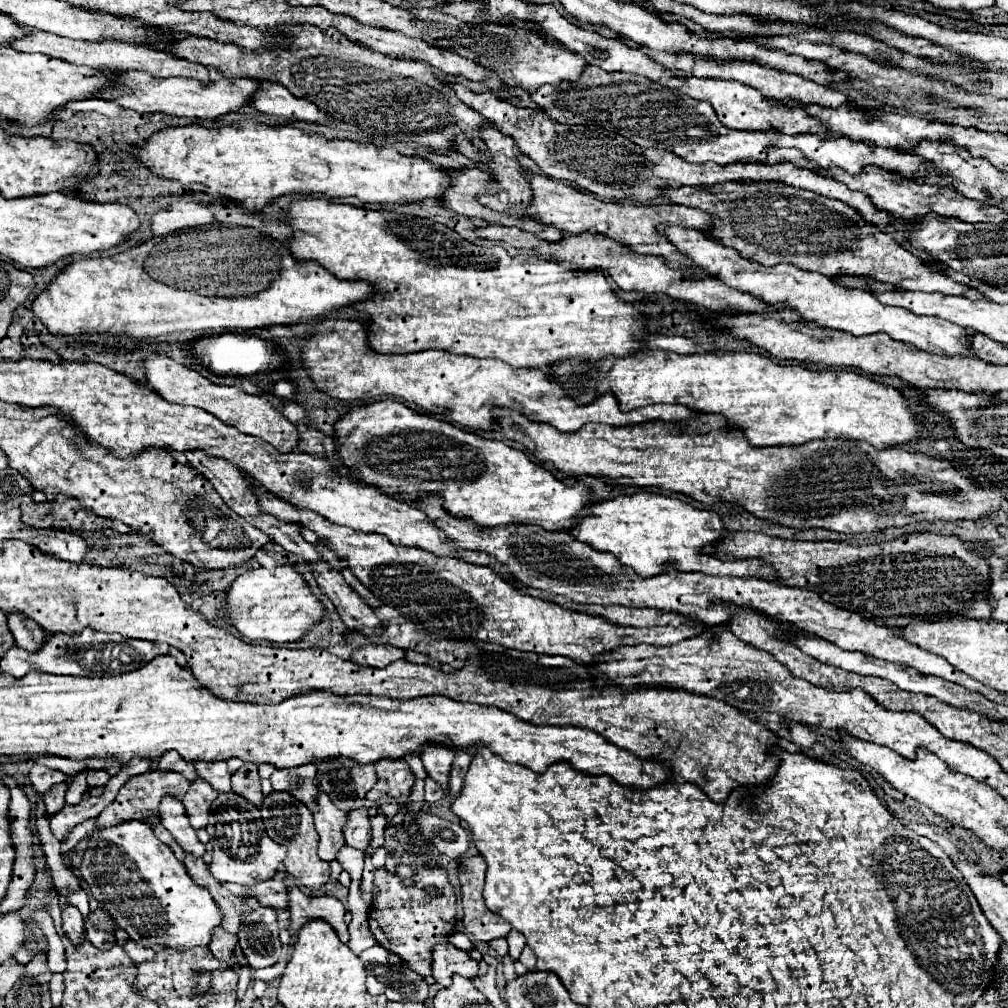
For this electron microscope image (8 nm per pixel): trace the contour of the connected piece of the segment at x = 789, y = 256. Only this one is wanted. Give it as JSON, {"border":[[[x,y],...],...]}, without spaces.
{"border":[[[733,181],[715,185],[711,189],[663,189],[661,195],[673,203],[707,211],[711,215],[709,237],[759,265],[771,267],[789,263],[827,277],[857,275],[891,283],[907,291],[939,291],[969,299],[983,297],[979,291],[955,283],[951,277],[941,273],[939,265],[927,265],[913,253],[905,251],[889,233],[883,233],[875,225],[863,221],[855,209],[837,199],[827,199],[823,195],[779,183],[745,185]]]}

